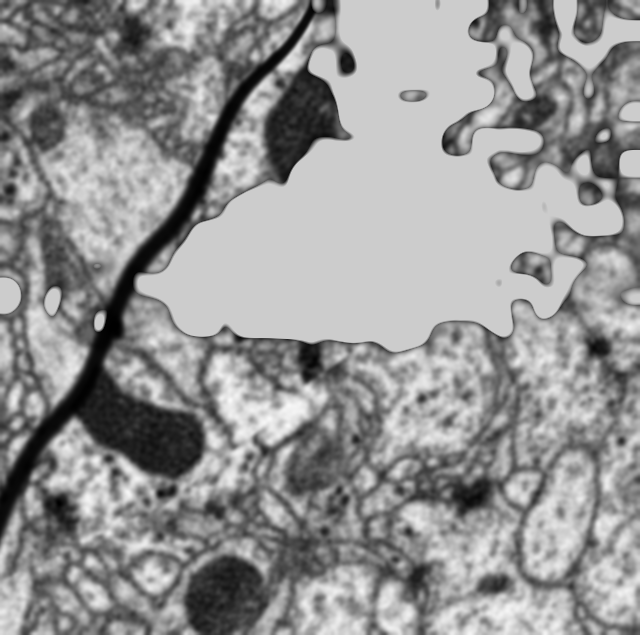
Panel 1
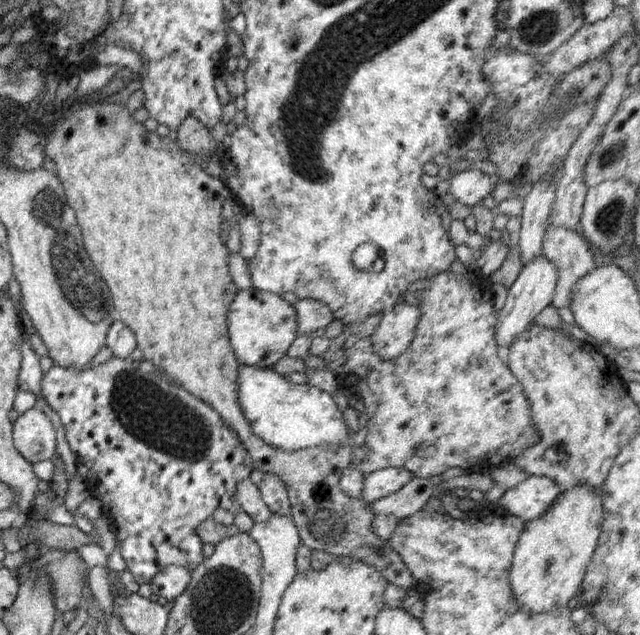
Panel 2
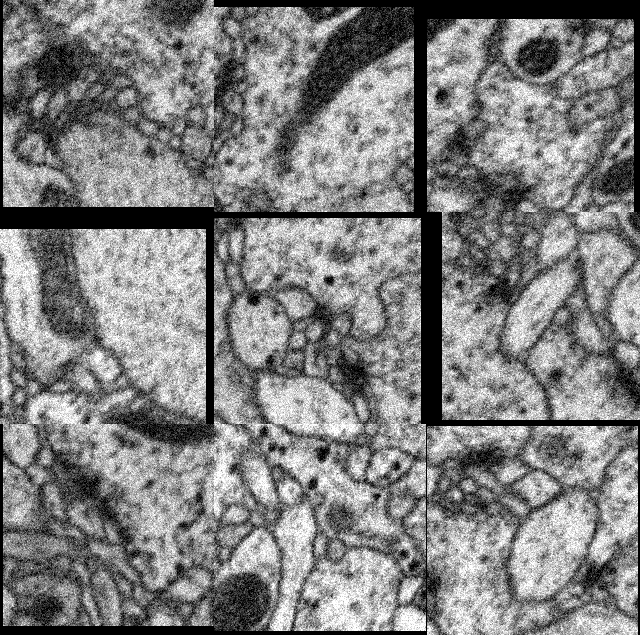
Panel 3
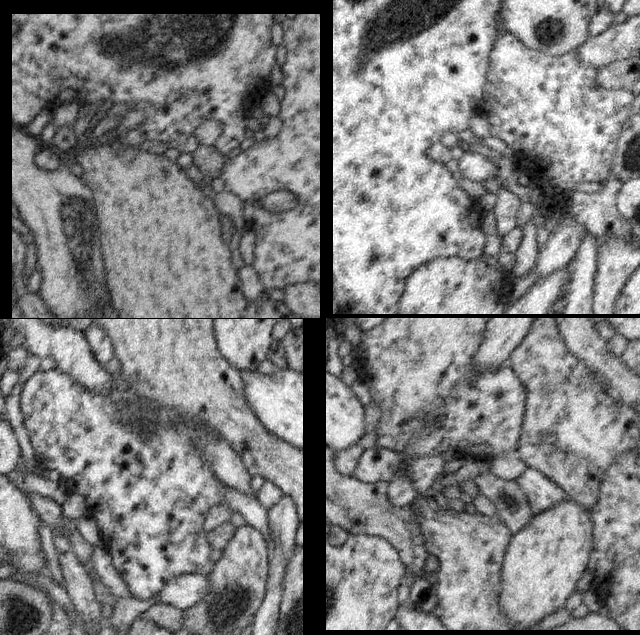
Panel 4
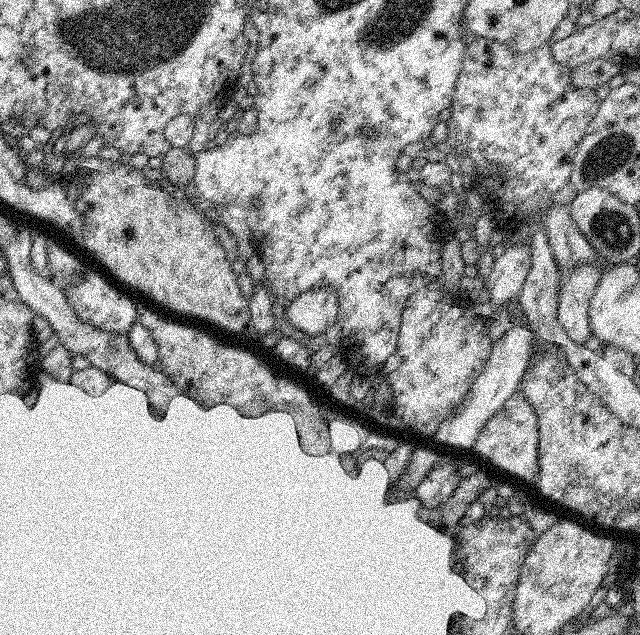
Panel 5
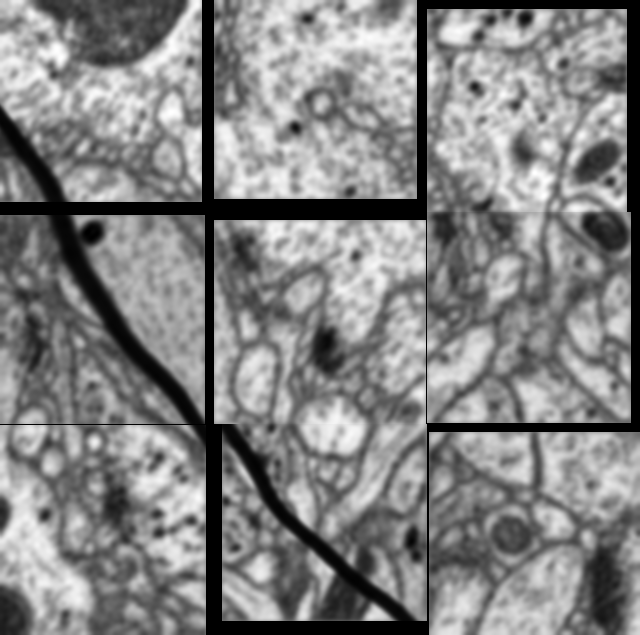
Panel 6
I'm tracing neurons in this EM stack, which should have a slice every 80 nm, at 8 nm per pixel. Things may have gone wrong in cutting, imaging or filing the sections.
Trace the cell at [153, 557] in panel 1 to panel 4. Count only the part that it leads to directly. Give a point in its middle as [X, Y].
[184, 592]

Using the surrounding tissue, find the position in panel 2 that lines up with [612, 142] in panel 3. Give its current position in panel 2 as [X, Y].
[611, 112]

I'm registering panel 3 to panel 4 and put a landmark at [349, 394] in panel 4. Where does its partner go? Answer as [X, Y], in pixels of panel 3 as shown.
[351, 401]

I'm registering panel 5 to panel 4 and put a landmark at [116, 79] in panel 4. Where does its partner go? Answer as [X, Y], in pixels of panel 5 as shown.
[90, 73]

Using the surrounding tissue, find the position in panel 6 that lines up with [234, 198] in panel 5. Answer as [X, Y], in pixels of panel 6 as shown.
[226, 178]

